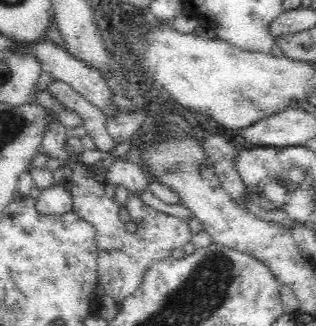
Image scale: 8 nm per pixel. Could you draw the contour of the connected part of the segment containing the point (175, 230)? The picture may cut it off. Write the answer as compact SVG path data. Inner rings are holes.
M52 120L46 126L46 132L44 132L44 138L40 144L40 153L48 158L57 158L60 162L67 164L68 172L65 183L72 193L72 211L86 219L96 230L99 284L105 294L120 306L126 298L138 290L146 270L150 266L154 266L154 262L172 258L171 251L183 249L184 245L192 243L193 235L186 220L156 211L146 205L139 196L133 194L129 194L124 206L128 210L131 220L136 223L138 230L134 234L127 232L125 223L119 217L121 206L114 196L104 191L103 186L94 178L93 170L88 169L80 160L70 161L69 152L64 151L69 135L70 132L64 125L61 125L60 121Z

